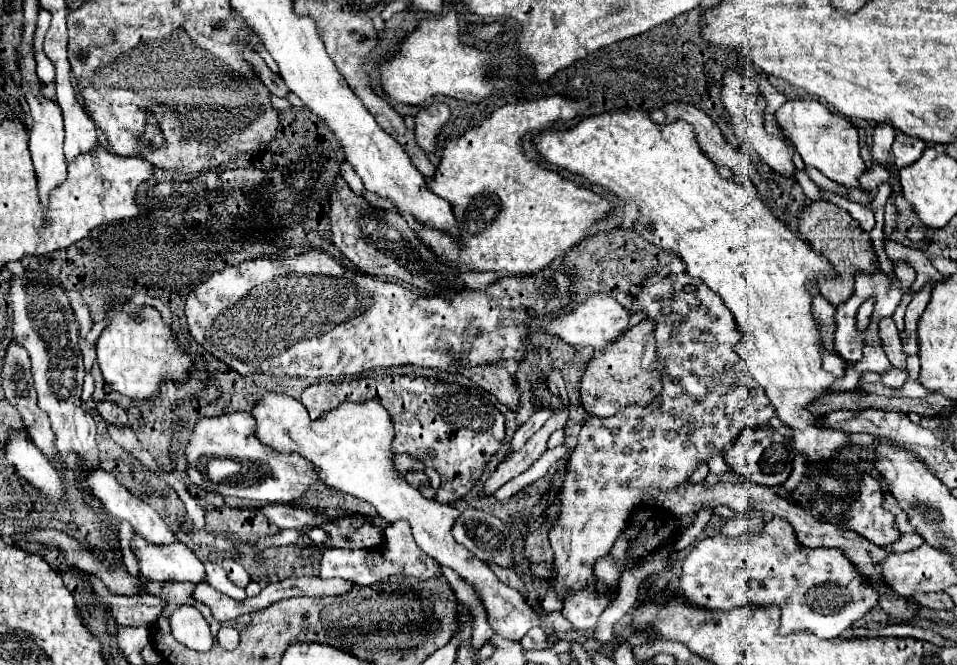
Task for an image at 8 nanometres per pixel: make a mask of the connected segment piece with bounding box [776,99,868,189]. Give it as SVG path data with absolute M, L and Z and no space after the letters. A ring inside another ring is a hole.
M798 99L798 101L786 101L776 111L776 121L788 131L792 143L796 145L796 151L800 153L802 161L808 167L818 169L828 179L844 185L844 187L856 187L860 189L860 175L868 169L862 155L860 155L860 135L858 127L844 115L838 115L814 99Z

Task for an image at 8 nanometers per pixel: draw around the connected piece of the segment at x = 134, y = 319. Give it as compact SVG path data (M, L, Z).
M118 303L120 311L104 327L96 351L98 365L104 375L104 381L124 397L148 401L160 393L160 387L166 381L174 385L184 385L190 377L194 365L192 357L184 353L172 333L170 325L162 319L154 307L136 307L132 303Z

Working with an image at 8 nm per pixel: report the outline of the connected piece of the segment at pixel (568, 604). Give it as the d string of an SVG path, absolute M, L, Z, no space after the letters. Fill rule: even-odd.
M590 583L586 589L570 595L564 601L562 613L564 617L576 627L576 629L594 629L598 623L598 617L606 609L606 605L612 601L608 595L596 595L594 593L594 583Z

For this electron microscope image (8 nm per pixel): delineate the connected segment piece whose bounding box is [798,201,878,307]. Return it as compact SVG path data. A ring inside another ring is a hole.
M822 201L822 203L812 203L812 205L804 207L800 213L798 231L800 231L800 237L806 239L818 255L824 255L830 261L830 265L834 267L834 271L838 275L838 279L834 279L834 281L824 279L818 283L820 293L834 307L838 303L844 303L844 299L850 297L850 291L854 291L854 271L866 271L866 275L870 275L870 271L878 269L878 259L876 259L870 235L866 233L866 239L864 239L864 231L860 229L858 221L852 219L848 211L836 207L834 203Z

